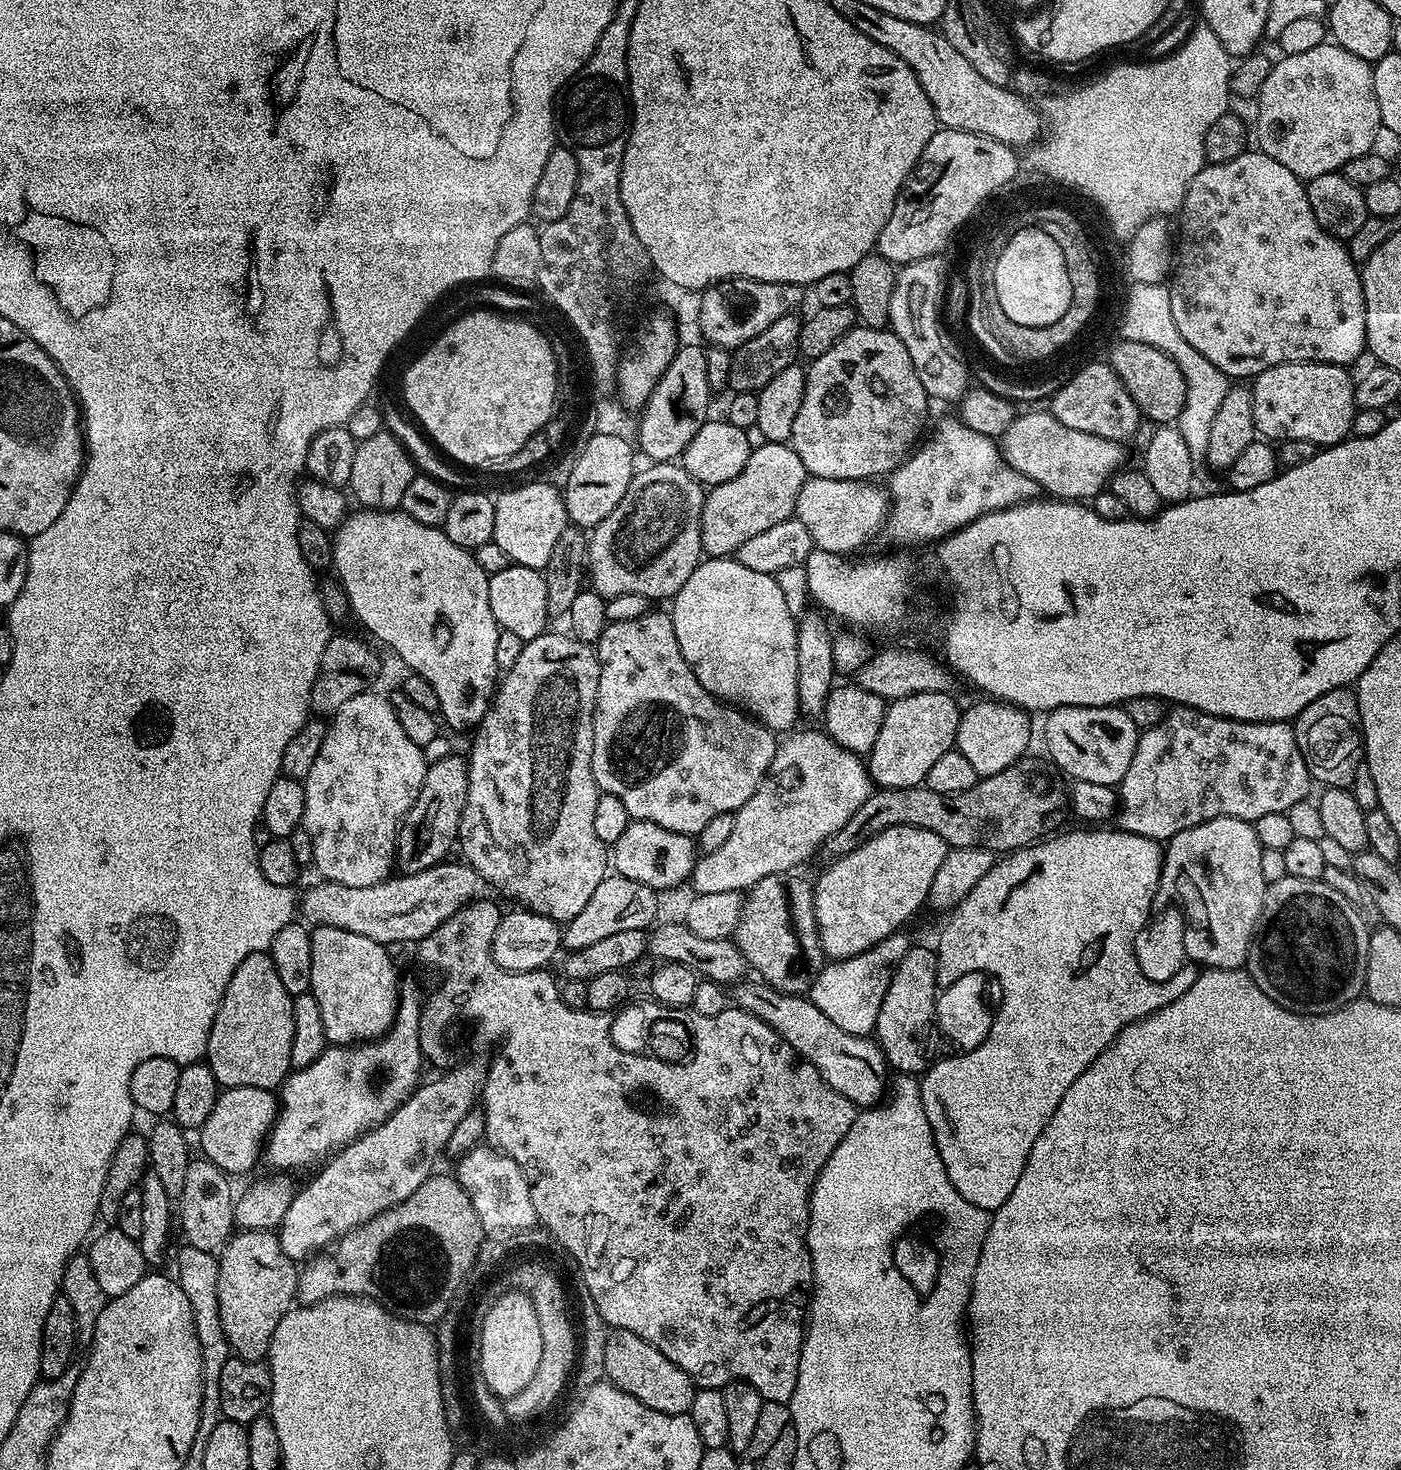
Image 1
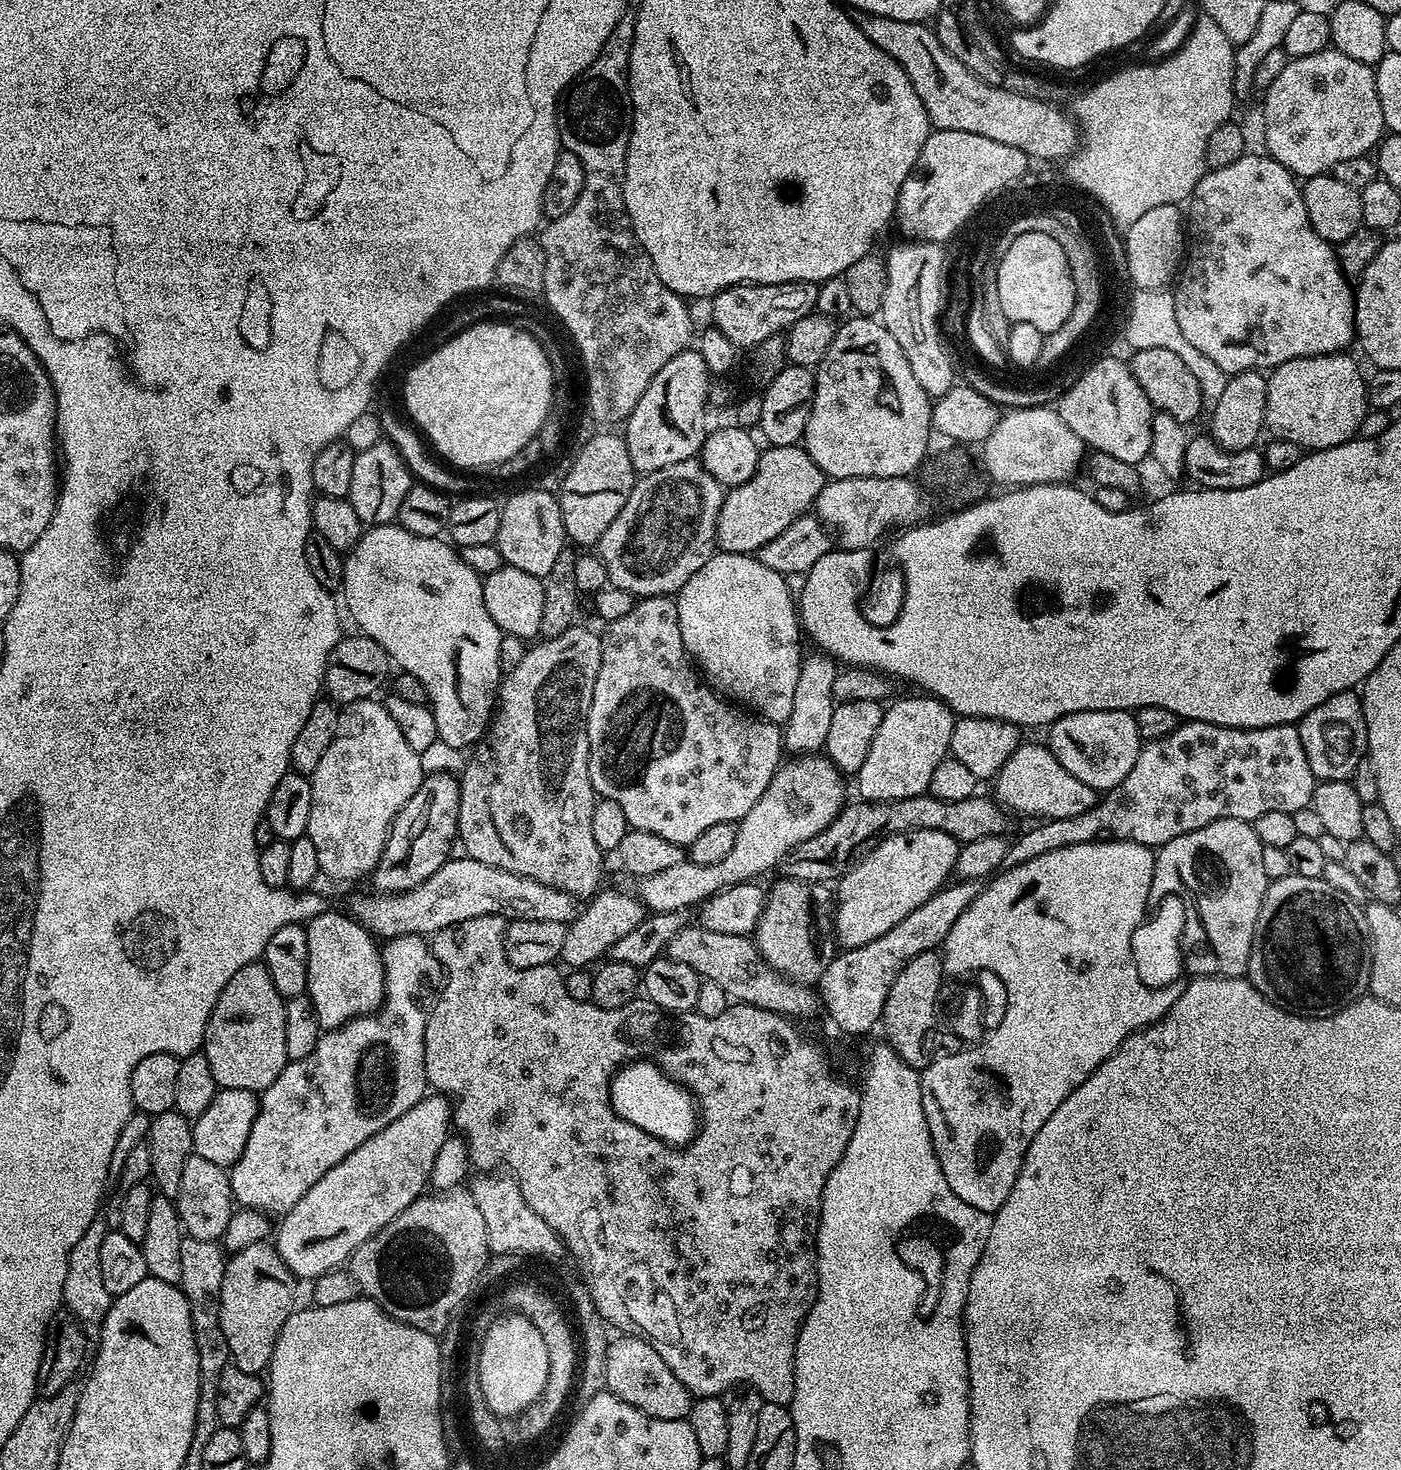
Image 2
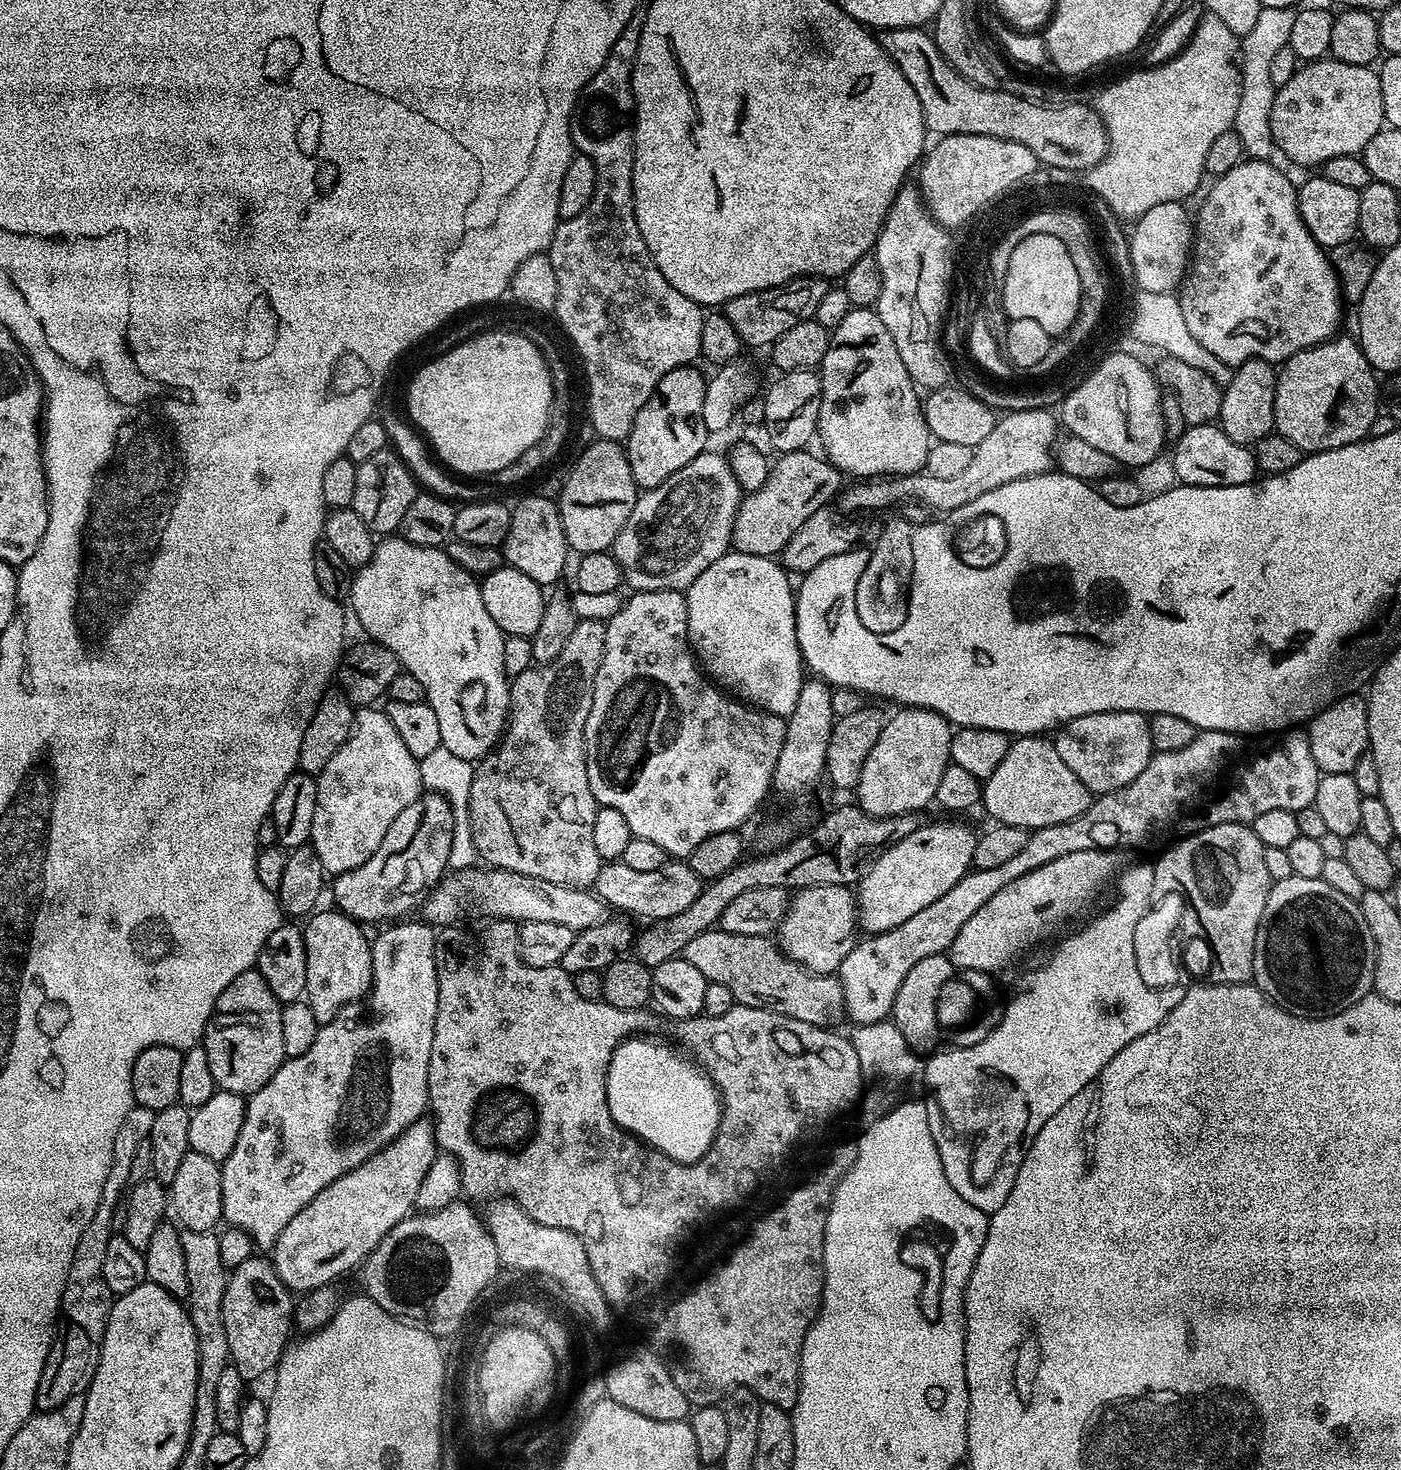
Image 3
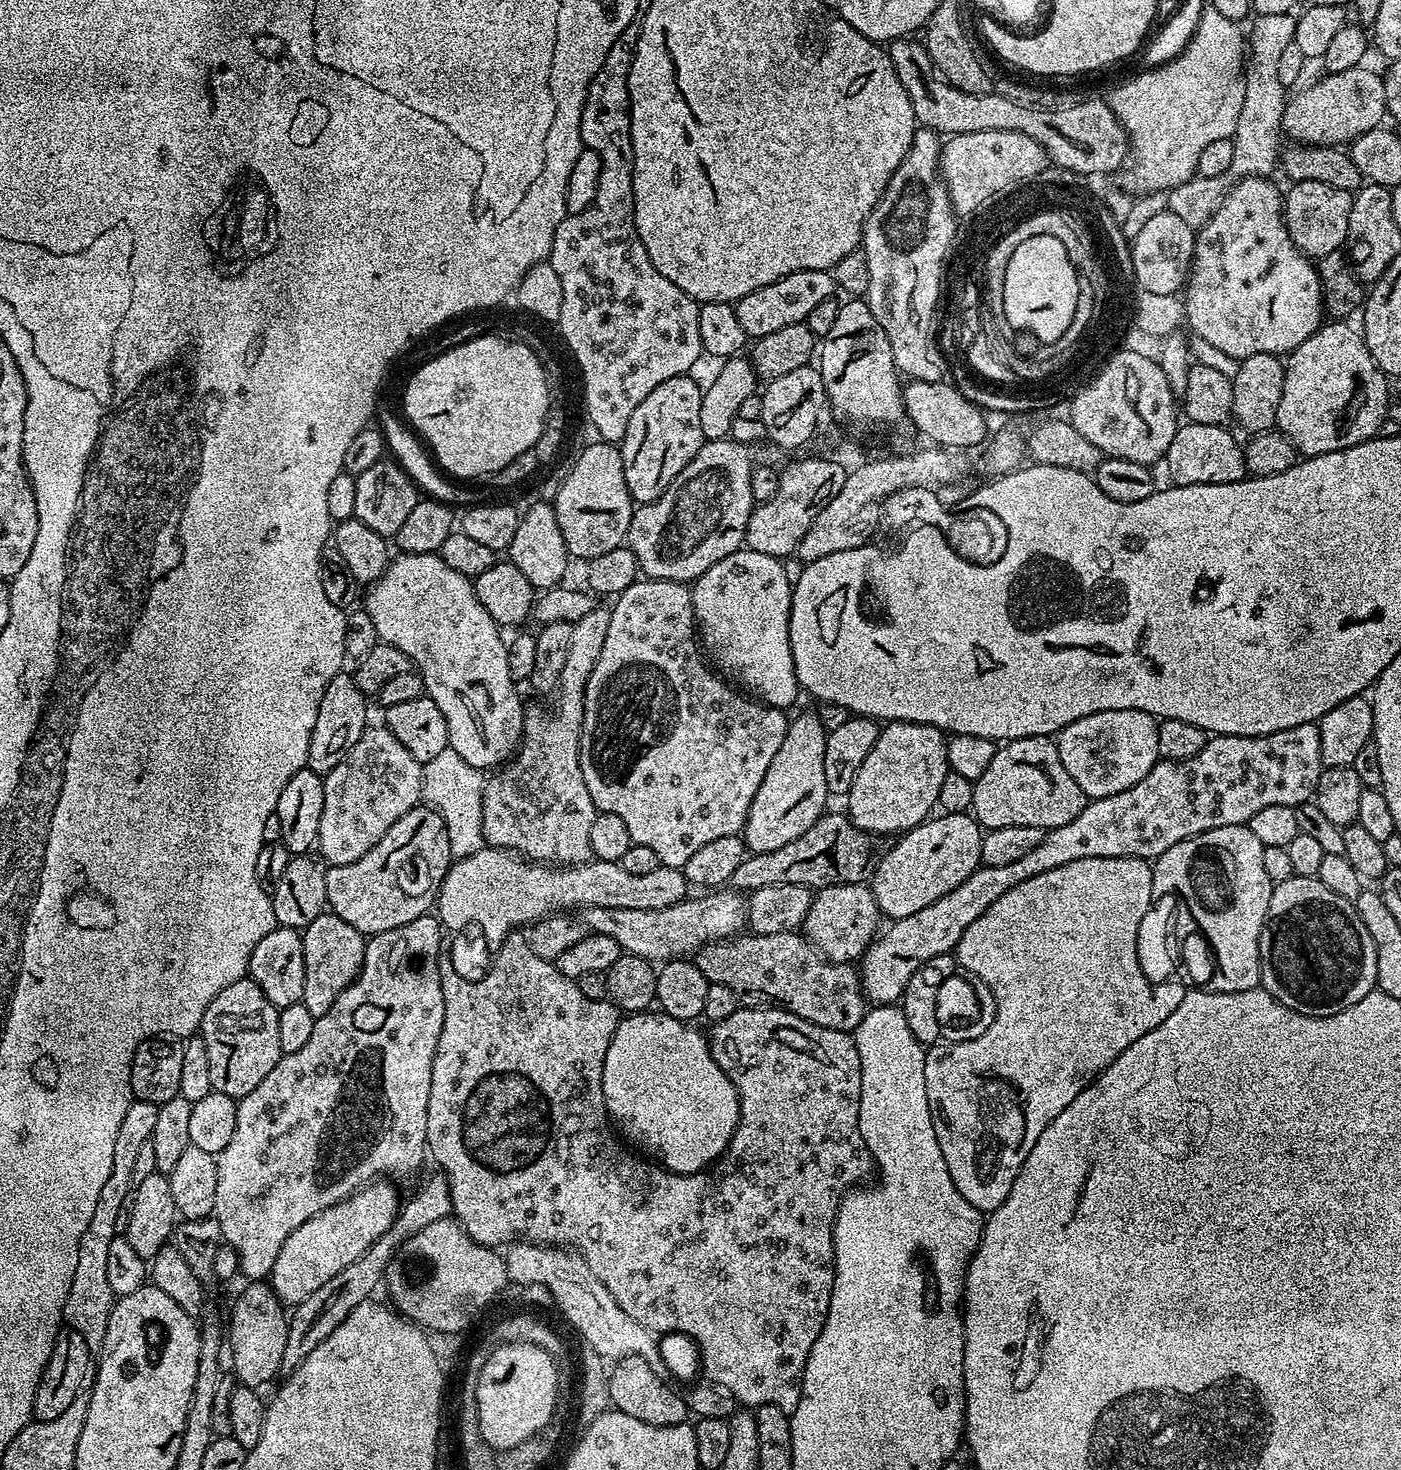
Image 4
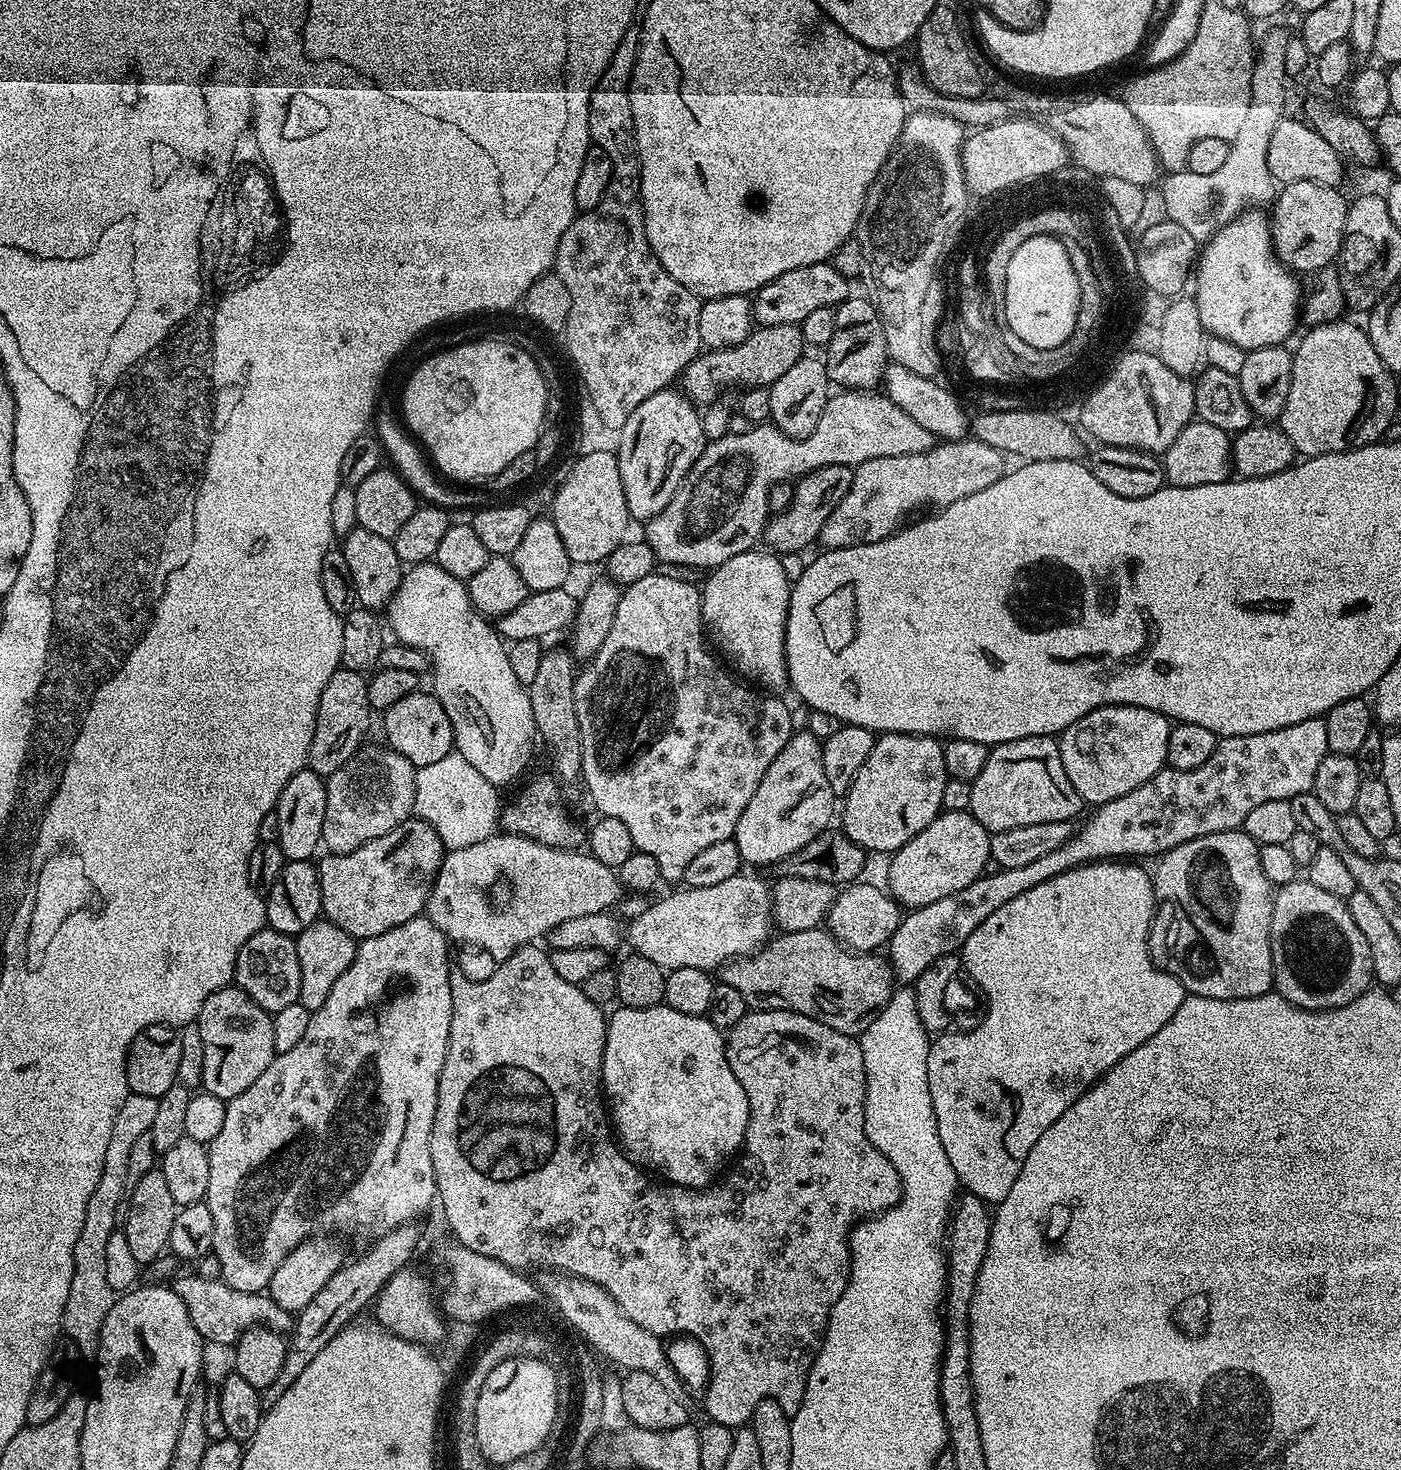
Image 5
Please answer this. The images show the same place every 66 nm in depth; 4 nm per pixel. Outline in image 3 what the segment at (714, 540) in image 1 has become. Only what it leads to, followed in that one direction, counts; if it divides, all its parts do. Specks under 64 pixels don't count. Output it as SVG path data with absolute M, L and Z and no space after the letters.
M804 446L773 451L764 461L763 474L758 482L737 493L726 525L725 543L727 547L733 552L771 553L774 545L783 542L788 532L795 526L796 520L823 505L826 494L832 488L833 483L832 471L821 462L815 451Z

